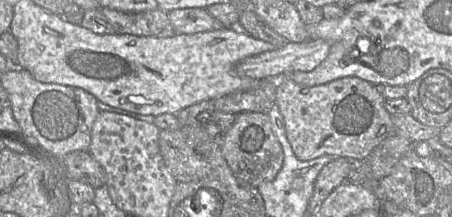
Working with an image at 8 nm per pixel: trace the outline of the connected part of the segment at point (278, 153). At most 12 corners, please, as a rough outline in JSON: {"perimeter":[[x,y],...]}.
{"perimeter":[[268,113],[238,114],[222,153],[244,186],[274,180],[284,152]]}

